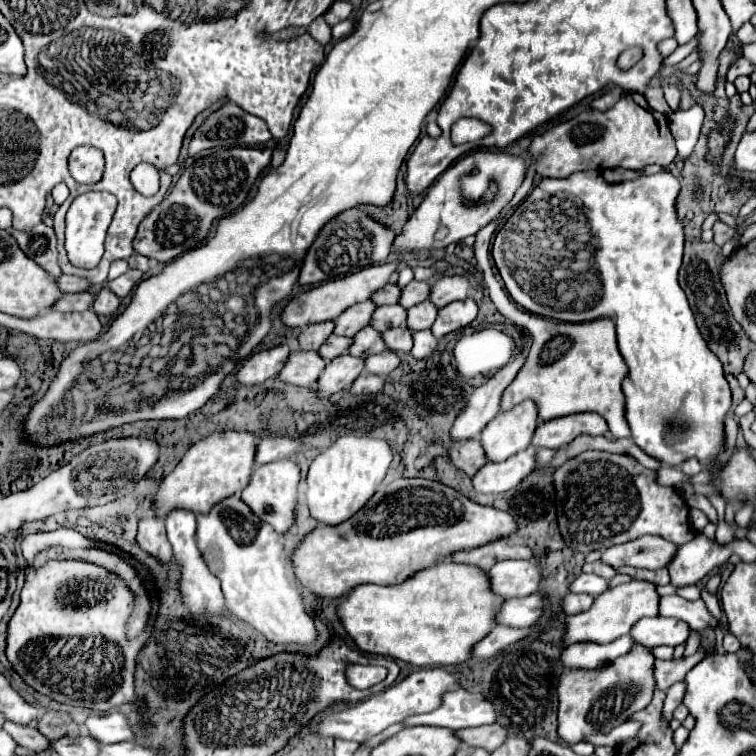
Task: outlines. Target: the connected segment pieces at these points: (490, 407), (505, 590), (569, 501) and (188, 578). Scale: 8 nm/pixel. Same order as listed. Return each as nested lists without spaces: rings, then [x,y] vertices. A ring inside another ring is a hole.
[[[517,355],[511,363],[499,369],[485,385],[477,387],[465,405],[465,409],[457,415],[451,437],[453,441],[467,441],[477,437],[483,427],[501,411],[501,393],[511,385],[517,371],[523,367],[525,357]]]
[[[499,561],[489,569],[493,591],[505,599],[527,597],[539,591],[543,577],[541,567],[533,561]]]
[[[587,451],[571,457],[555,471],[555,491],[557,491],[557,521],[565,543],[579,553],[591,553],[595,549],[607,549],[633,541],[641,535],[659,535],[675,545],[689,543],[695,537],[689,525],[689,506],[673,487],[661,487],[655,481],[655,473],[637,463],[631,455],[617,455],[607,451]]]
[[[173,509],[165,517],[167,521],[167,537],[173,545],[173,557],[181,565],[181,583],[179,591],[183,597],[183,603],[189,607],[191,615],[213,615],[213,613],[223,613],[225,611],[225,601],[221,587],[217,583],[217,577],[211,575],[207,569],[197,543],[195,543],[195,513],[187,513],[187,509]]]

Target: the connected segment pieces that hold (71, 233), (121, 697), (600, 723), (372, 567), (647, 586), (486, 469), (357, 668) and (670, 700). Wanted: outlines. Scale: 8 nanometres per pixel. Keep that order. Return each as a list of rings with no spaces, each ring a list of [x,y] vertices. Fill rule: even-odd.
[[[89,191],[79,195],[65,217],[67,229],[65,229],[65,249],[69,253],[69,261],[81,269],[95,269],[103,257],[103,241],[105,241],[105,233],[107,227],[111,223],[111,217],[115,213],[117,207],[117,199],[107,193],[107,191]]]
[[[51,559],[41,567],[27,567],[19,607],[15,609],[7,627],[5,657],[13,671],[29,687],[57,703],[87,707],[101,713],[107,713],[119,705],[133,705],[141,715],[141,723],[145,723],[147,703],[135,693],[135,667],[147,635],[132,639],[125,635],[127,621],[133,615],[133,603],[133,589],[117,573],[97,563],[79,559]]]
[[[633,643],[633,649],[621,655],[607,667],[587,671],[587,669],[567,669],[559,677],[559,737],[573,745],[595,733],[609,733],[613,727],[625,723],[633,713],[645,709],[653,699],[655,679],[653,679],[655,657],[649,649]]]
[[[417,477],[397,479],[389,485],[379,487],[377,493],[365,503],[365,507],[351,519],[343,521],[341,525],[319,525],[313,533],[309,533],[293,553],[295,575],[307,589],[311,589],[319,597],[343,597],[363,583],[399,585],[401,581],[407,581],[407,577],[413,577],[413,573],[429,569],[443,559],[451,559],[457,551],[477,549],[485,543],[507,539],[515,531],[517,519],[513,515],[489,505],[469,501],[441,481]]]
[[[629,581],[625,585],[617,585],[595,597],[589,611],[569,615],[567,617],[567,633],[563,643],[571,645],[577,641],[595,641],[595,643],[611,643],[617,637],[629,635],[629,629],[643,617],[659,615],[659,593],[657,585],[651,581]]]
[[[529,445],[529,449],[505,461],[483,465],[473,477],[475,489],[479,493],[503,493],[515,489],[537,467],[535,455],[537,455],[537,447]]]
[[[349,665],[349,673],[345,673],[345,677],[349,677],[349,685],[353,685],[355,689],[369,689],[371,685],[383,681],[387,677],[387,669],[385,667],[373,667],[373,665]]]
[[[675,683],[669,691],[667,691],[667,697],[665,697],[665,703],[663,703],[663,719],[667,723],[671,723],[673,719],[673,711],[681,705],[683,701],[683,695],[685,695],[685,683]]]

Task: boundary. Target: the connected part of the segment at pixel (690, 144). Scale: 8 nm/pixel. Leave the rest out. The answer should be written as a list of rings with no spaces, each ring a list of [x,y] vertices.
[[[671,115],[671,117],[669,117],[671,133],[673,133],[673,137],[675,137],[679,157],[681,157],[683,161],[693,153],[693,147],[695,147],[697,137],[699,137],[701,123],[703,123],[703,115],[685,115],[685,117]]]

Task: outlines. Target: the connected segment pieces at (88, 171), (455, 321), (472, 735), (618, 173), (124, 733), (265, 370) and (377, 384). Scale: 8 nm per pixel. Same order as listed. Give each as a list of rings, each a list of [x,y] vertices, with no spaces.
[[[77,147],[69,155],[69,173],[77,183],[95,183],[103,175],[103,153],[95,147]]]
[[[473,299],[453,301],[451,305],[439,309],[437,321],[433,323],[431,331],[435,337],[445,337],[451,331],[467,327],[477,317],[477,305]]]
[[[481,725],[481,727],[471,727],[471,729],[461,729],[457,731],[461,741],[473,747],[483,747],[487,751],[497,749],[505,739],[507,739],[507,729],[503,725]]]
[[[609,169],[609,171],[603,171],[603,177],[609,183],[617,183],[623,179],[635,179],[635,177],[639,177],[639,173],[637,171],[625,171],[625,169]]]
[[[111,713],[111,715],[101,715],[101,717],[91,715],[85,721],[85,731],[99,743],[133,741],[133,731],[121,713]]]
[[[279,345],[269,351],[261,351],[251,355],[243,367],[237,371],[237,379],[241,385],[255,385],[263,383],[271,377],[277,377],[277,373],[283,369],[291,349],[289,345]]]
[[[359,375],[357,379],[355,379],[355,383],[351,385],[351,391],[353,393],[377,393],[377,391],[381,391],[383,389],[383,385],[385,385],[385,379],[383,377],[377,377],[377,375]]]

